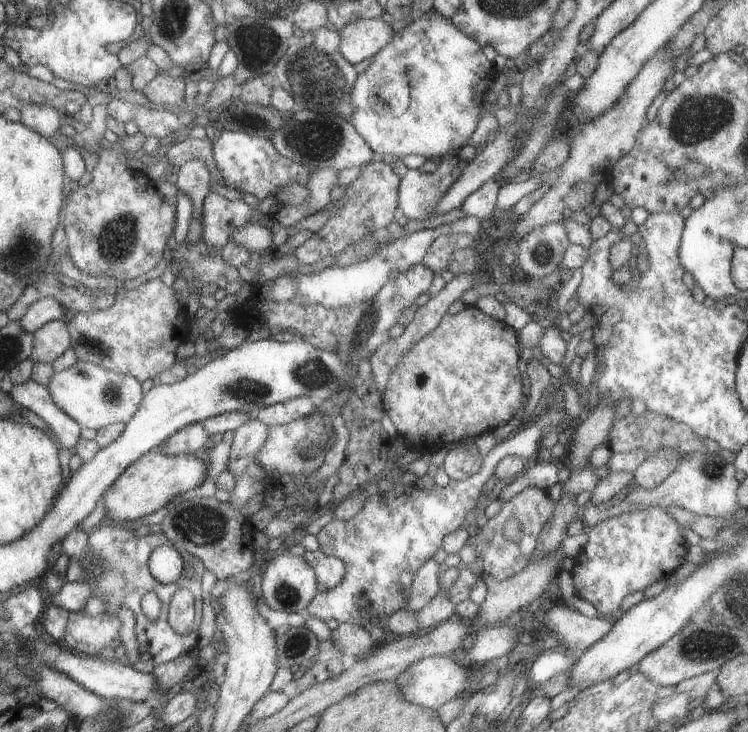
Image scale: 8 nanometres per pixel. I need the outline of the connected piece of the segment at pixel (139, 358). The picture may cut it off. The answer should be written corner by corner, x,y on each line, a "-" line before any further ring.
155,272
133,288
121,288
116,293
117,302
107,310
76,311
67,326
78,362
99,364
143,382
177,363
175,352
183,342
191,340
192,321
179,305
173,286
166,286
159,277

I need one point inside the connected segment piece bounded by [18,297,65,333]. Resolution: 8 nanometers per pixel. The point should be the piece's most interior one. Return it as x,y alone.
41,312

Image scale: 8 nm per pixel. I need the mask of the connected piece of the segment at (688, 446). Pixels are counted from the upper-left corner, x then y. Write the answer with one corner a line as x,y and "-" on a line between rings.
645,409
643,414
634,416
632,412
628,412
627,415
615,419
615,422
612,422
609,428
606,444
610,446
613,453
627,452
639,448
648,456
657,452
659,448
677,448
684,453
704,450
706,448
705,442
701,439
686,424

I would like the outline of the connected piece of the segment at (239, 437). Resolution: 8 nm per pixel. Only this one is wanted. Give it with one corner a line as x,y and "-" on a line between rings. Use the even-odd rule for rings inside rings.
252,418
235,432
228,456
228,470
235,478
251,476
257,480
267,480
267,470
257,462
259,450
265,446
271,427
259,419

